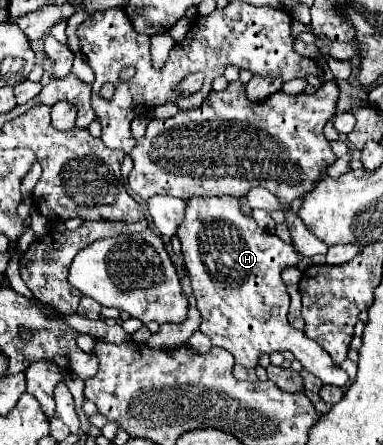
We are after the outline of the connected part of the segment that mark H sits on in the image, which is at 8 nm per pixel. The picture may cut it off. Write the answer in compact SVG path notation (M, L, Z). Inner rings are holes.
M233 196L189 198L177 238L187 260L193 296L203 316L199 330L211 338L213 346L229 350L235 362L245 368L257 368L259 354L289 350L323 384L347 386L345 370L335 366L317 342L287 322L289 294L281 272L289 266L299 266L301 256L293 244L261 230L253 216L241 212L241 204Z

